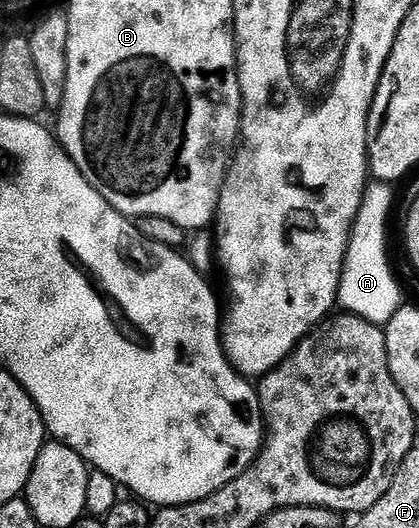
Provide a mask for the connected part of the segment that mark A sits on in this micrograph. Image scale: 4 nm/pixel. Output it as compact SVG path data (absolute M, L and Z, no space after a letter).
M373 183L366 188L357 217L353 220L345 263L341 267L341 282L337 287L337 305L344 312L382 327L403 304L401 289L389 266L389 253L385 250L385 228L389 225L389 212L393 209L393 189L394 186L389 183Z

